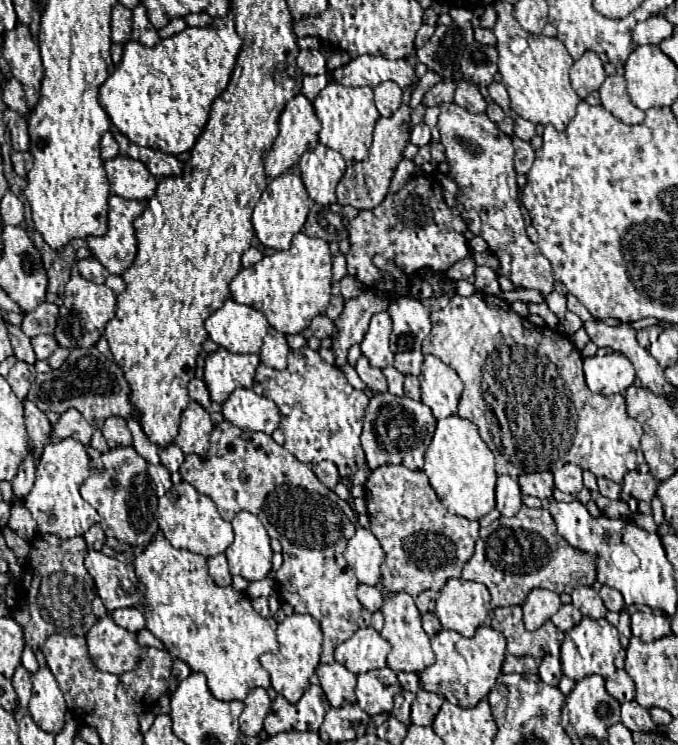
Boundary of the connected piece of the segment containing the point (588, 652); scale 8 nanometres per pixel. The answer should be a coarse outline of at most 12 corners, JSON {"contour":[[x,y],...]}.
{"contour":[[582,618],[566,632],[562,672],[572,680],[616,672],[618,630]]}

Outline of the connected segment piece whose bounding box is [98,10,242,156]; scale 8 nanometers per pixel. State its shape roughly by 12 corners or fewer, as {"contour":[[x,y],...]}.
{"contour":[[234,14],[124,46],[100,86],[136,146],[182,154],[226,90]]}

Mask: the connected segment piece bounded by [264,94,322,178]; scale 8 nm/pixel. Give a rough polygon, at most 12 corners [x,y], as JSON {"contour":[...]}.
{"contour":[[298,94],[280,114],[266,176],[284,174],[314,150],[322,126],[312,102]]}

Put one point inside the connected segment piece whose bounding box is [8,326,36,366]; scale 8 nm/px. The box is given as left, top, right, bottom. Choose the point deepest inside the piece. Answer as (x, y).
(20, 342)

